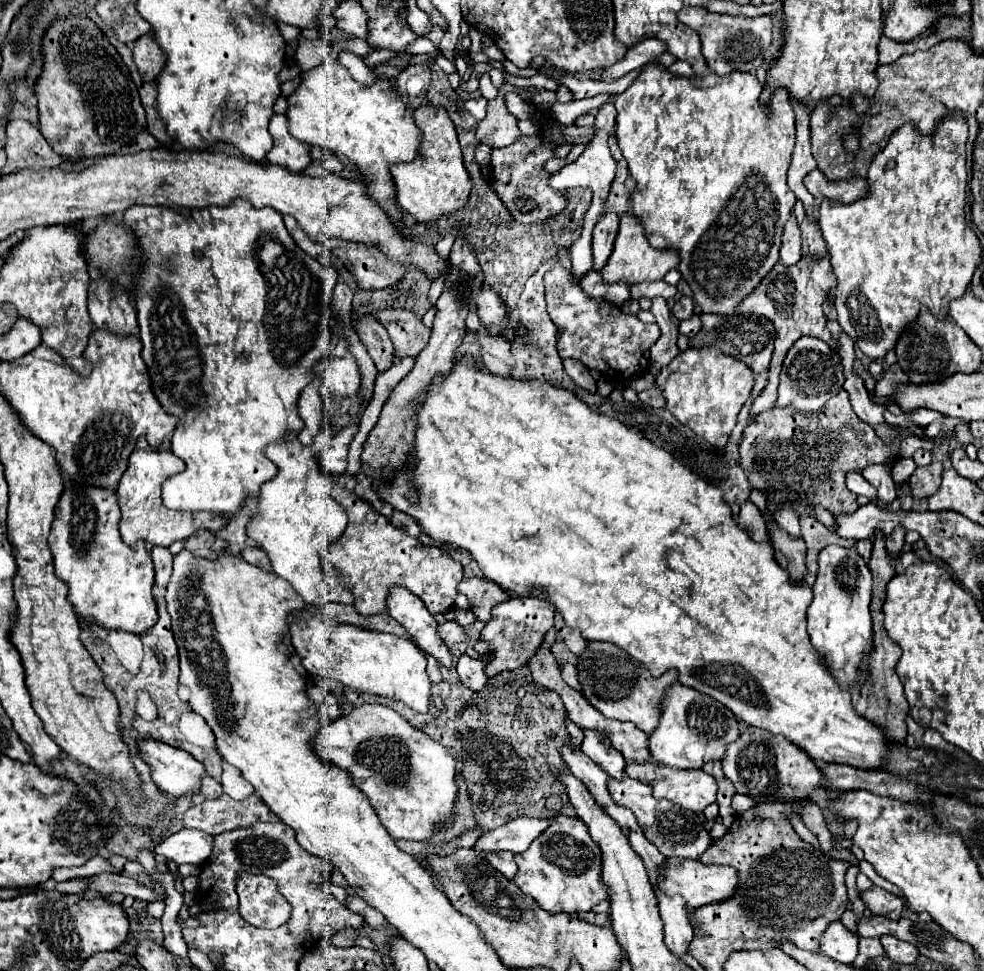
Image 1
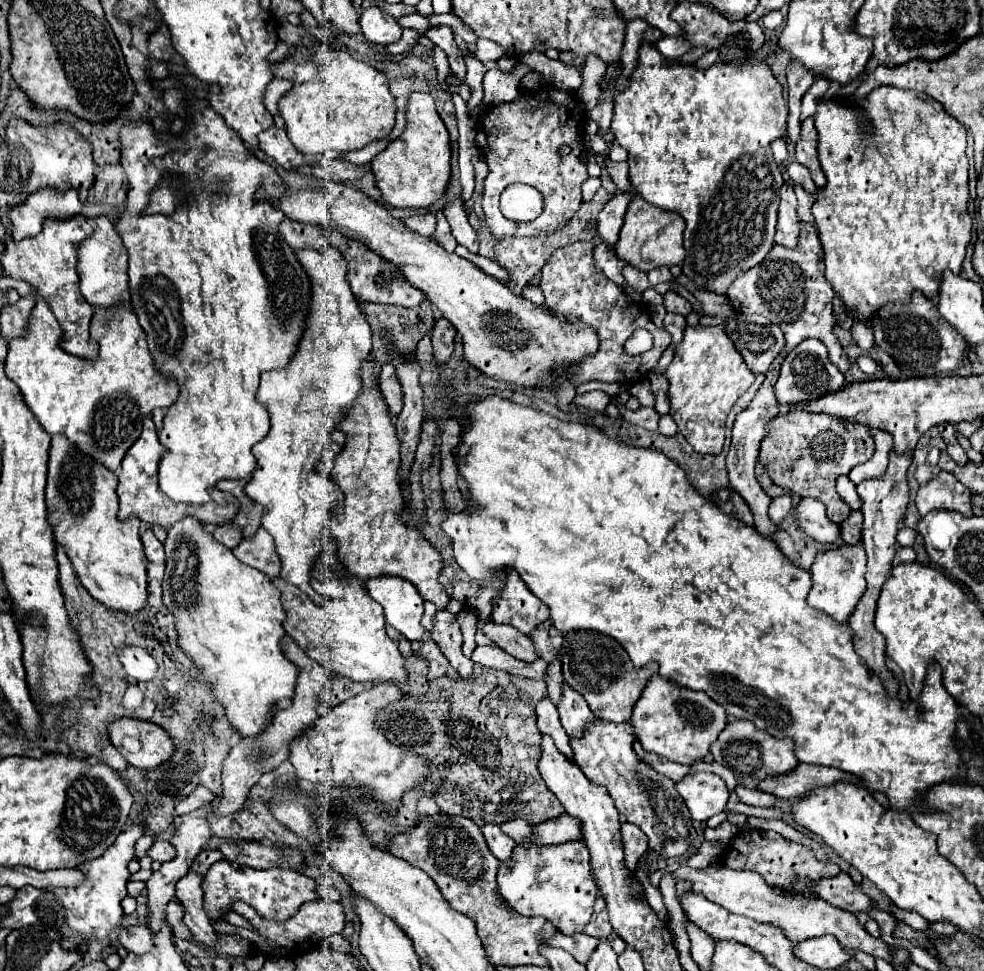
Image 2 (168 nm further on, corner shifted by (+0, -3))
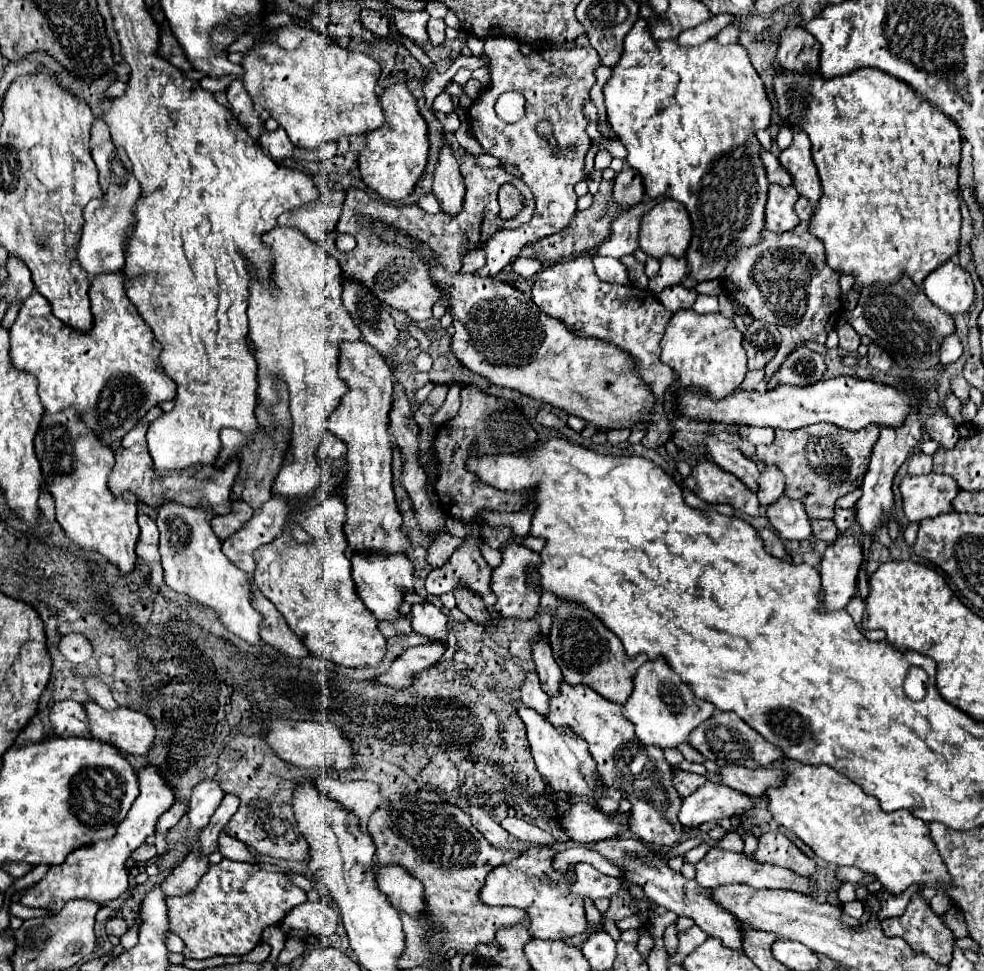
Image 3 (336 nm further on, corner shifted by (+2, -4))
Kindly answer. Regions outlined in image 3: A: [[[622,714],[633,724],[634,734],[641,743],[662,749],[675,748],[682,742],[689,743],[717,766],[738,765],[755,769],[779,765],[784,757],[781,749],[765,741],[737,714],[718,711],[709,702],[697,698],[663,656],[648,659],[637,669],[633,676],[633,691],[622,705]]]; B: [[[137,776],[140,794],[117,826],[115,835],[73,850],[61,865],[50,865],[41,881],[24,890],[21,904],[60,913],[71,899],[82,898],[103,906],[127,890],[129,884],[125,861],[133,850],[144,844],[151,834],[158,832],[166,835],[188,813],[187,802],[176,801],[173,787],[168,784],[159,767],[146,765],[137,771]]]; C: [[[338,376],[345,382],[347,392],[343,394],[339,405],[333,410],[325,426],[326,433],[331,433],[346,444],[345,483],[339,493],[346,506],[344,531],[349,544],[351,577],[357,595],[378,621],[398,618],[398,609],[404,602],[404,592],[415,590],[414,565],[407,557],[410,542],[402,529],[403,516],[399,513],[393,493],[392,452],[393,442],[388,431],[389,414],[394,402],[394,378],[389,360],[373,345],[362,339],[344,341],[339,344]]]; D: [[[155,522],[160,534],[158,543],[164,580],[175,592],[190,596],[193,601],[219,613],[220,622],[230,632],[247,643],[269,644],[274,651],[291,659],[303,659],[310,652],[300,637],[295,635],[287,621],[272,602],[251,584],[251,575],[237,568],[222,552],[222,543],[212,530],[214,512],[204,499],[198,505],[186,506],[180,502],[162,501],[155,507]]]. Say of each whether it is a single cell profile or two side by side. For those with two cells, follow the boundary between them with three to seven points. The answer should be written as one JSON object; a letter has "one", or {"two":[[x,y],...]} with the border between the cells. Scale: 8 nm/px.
{"A":{"two":[[716,710],[688,734],[688,742]]},"B":{"two":[[176,801],[158,818],[155,825],[156,831]]},"C":{"two":[[349,551],[384,550],[386,552],[402,551],[405,553]]},"D":{"two":[[253,587],[251,589],[251,602],[262,617],[258,633],[263,642]]}}

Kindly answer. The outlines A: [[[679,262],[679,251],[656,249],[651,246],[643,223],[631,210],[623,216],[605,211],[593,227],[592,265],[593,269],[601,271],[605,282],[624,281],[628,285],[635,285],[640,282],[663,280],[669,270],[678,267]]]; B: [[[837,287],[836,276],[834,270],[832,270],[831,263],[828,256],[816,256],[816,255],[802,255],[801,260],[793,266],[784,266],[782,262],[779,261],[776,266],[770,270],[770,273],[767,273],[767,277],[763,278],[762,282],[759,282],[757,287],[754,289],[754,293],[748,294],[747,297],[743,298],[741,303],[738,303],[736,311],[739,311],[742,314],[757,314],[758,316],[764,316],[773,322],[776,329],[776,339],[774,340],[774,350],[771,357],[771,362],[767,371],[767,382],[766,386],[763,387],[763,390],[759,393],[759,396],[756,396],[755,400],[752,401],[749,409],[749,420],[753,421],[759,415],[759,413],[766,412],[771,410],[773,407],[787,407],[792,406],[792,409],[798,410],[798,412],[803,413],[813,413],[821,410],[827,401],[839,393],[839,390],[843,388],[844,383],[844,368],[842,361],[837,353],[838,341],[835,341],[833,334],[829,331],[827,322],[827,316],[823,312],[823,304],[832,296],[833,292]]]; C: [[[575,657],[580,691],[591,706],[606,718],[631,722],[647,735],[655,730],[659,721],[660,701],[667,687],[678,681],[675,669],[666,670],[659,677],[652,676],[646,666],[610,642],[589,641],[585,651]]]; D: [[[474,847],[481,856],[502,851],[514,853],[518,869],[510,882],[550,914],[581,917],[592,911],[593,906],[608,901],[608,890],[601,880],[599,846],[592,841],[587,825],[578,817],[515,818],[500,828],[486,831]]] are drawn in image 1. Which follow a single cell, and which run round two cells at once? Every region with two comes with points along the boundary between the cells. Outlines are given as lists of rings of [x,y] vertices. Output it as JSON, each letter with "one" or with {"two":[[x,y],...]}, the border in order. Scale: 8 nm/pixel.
{"A":{"two":[[620,216],[613,247],[601,270]]},"B":{"two":[[836,352],[822,339],[814,335],[803,335],[782,359],[776,406]]},"C":"one","D":{"two":[[554,819],[524,850],[514,853]]}}

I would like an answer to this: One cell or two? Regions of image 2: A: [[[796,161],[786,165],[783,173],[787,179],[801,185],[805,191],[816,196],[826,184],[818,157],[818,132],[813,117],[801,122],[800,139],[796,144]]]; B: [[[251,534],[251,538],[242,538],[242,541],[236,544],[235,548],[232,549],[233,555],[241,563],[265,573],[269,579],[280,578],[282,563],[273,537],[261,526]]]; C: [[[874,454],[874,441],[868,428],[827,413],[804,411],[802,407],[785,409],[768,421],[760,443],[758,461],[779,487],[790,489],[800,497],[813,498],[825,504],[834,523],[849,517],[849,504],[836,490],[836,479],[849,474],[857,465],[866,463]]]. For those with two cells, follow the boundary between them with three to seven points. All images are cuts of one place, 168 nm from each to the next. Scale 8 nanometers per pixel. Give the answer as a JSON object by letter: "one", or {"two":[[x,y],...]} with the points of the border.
{"A":{"two":[[797,162],[800,162],[808,170],[814,184],[819,189]]},"B":"one","C":"one"}

